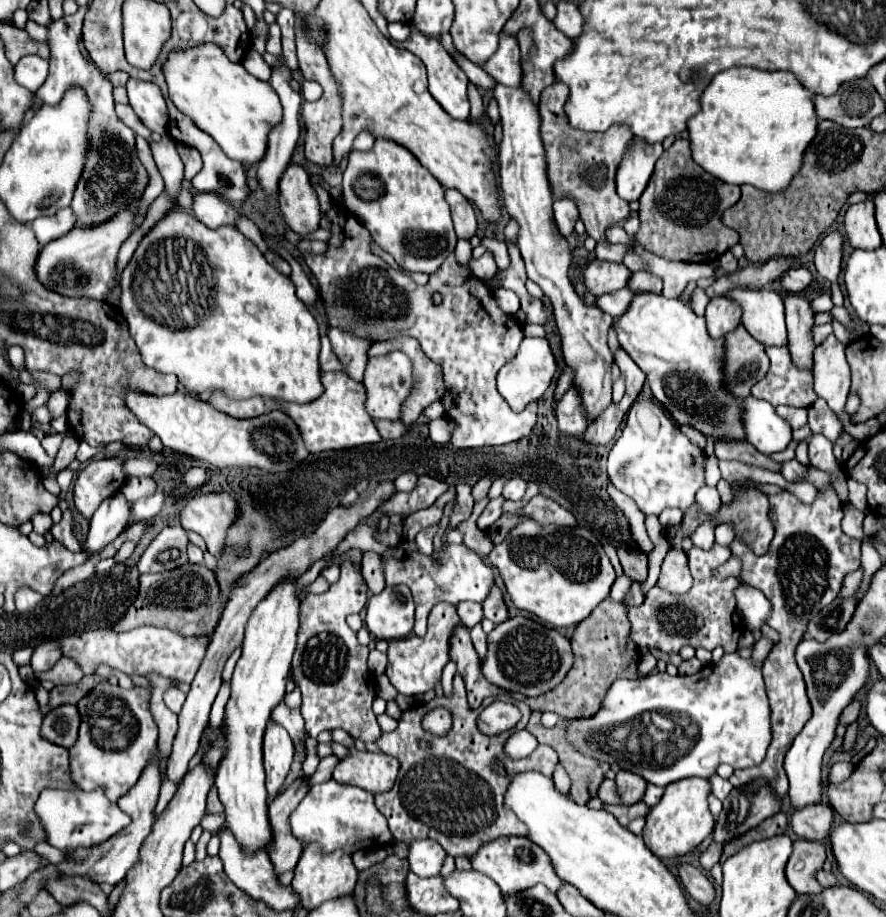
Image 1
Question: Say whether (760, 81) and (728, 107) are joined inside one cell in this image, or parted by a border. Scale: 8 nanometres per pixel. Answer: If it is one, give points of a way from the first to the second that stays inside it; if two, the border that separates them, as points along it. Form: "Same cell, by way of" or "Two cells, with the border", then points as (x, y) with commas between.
Same cell, by way of (744, 96)

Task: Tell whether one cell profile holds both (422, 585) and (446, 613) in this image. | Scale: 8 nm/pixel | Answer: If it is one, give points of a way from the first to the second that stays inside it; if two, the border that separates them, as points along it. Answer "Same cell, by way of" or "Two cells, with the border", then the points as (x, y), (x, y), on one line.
Two cells, with the border (412, 634), (418, 635), (419, 637), (425, 636), (426, 628), (428, 625), (429, 613), (437, 603), (447, 602), (455, 604), (457, 606)

